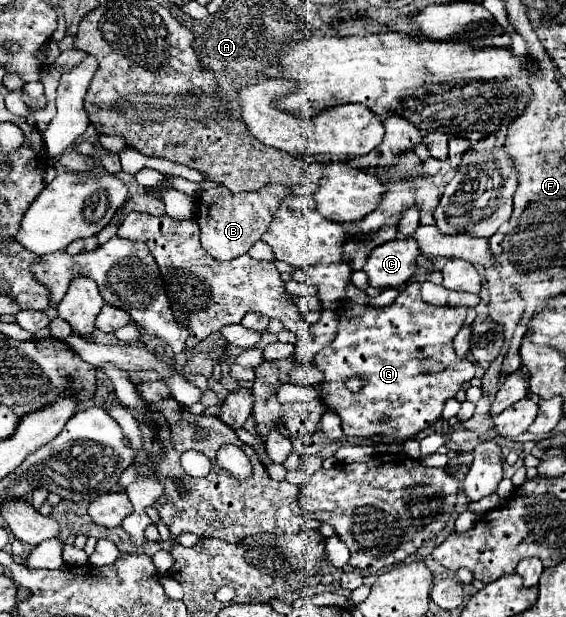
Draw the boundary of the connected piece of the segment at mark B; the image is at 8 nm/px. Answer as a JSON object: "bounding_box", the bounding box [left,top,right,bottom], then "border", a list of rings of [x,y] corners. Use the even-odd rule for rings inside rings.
{"bounding_box":[198,184,290,260],"border":[[[268,184],[256,192],[234,194],[226,186],[212,186],[204,190],[198,198],[198,224],[200,224],[200,242],[204,250],[216,260],[232,260],[240,254],[246,254],[254,242],[262,238],[268,230],[278,202],[290,194],[290,188],[280,184]]]}

